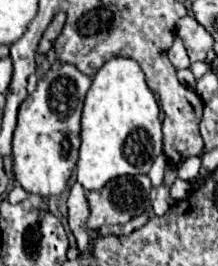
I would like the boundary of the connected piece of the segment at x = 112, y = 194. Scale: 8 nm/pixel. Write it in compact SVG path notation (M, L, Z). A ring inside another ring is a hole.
M146 175L118 177L100 191L88 191L88 229L100 231L102 227L128 223L144 213L150 203L150 195L152 185Z

